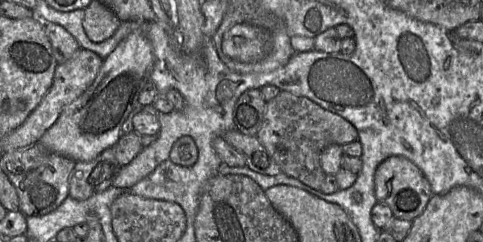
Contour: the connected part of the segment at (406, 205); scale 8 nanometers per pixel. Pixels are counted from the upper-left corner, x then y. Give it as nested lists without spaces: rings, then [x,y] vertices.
[[[390,156],[377,166],[374,173],[374,193],[377,202],[388,206],[393,217],[410,221],[423,212],[433,194],[421,170],[403,156]]]

